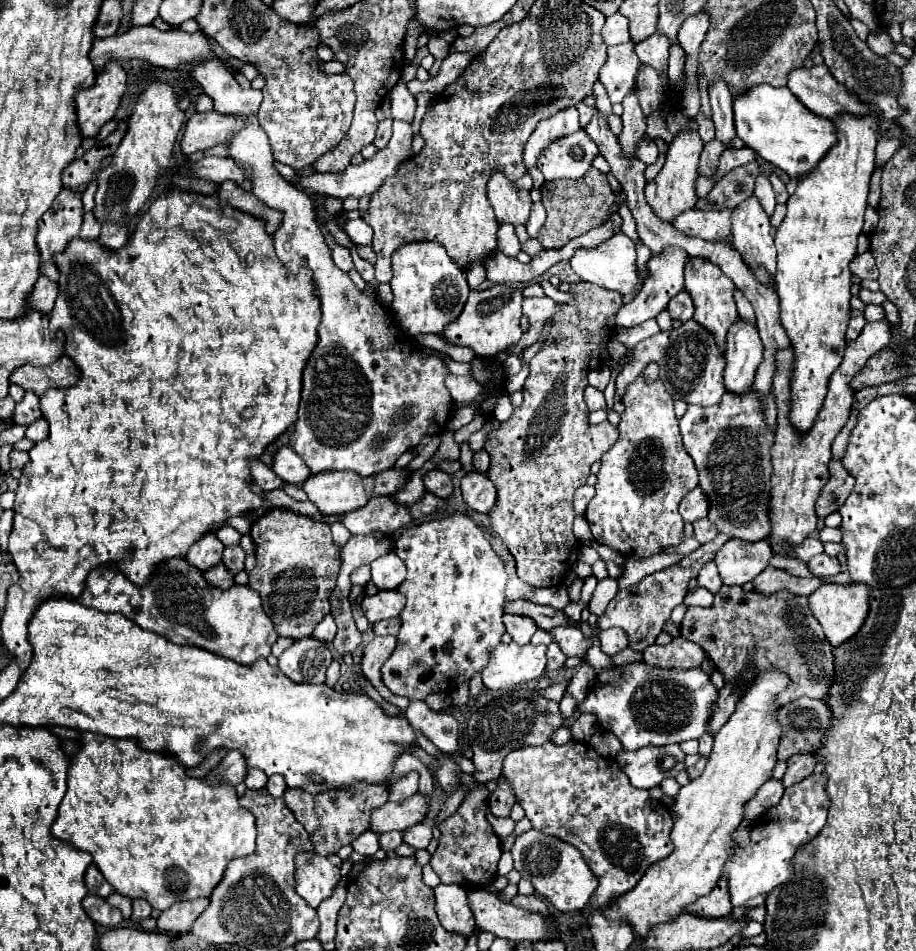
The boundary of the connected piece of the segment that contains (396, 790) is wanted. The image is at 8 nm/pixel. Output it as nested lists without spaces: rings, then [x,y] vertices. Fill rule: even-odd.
[[[417,771],[407,773],[403,779],[399,779],[391,785],[389,801],[401,801],[401,799],[407,799],[407,797],[415,795],[417,793],[417,783],[419,783],[419,773]]]

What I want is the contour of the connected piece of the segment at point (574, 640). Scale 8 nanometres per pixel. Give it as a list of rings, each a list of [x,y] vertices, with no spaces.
[[[553,627],[551,629],[551,635],[553,639],[559,643],[561,651],[567,655],[567,657],[583,657],[587,653],[587,649],[591,647],[591,639],[585,639],[581,629],[577,627]]]

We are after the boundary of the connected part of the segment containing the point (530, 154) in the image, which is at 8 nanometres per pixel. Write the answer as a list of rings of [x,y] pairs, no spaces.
[[[575,107],[571,109],[563,109],[563,113],[557,113],[555,117],[543,119],[535,133],[529,137],[529,141],[525,143],[525,151],[523,151],[523,163],[525,169],[533,169],[539,155],[559,137],[567,137],[571,133],[575,133],[577,129],[581,129],[579,125],[579,113]]]

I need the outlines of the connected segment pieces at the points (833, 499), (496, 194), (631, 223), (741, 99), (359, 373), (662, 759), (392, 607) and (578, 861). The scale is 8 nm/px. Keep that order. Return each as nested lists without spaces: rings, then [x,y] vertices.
[[[831,459],[829,473],[831,473],[829,481],[821,489],[821,495],[819,495],[817,503],[815,503],[817,517],[827,517],[827,515],[835,513],[845,503],[845,499],[849,497],[853,485],[855,485],[855,479],[845,469],[841,459]]]
[[[493,173],[487,183],[487,197],[497,215],[497,221],[511,223],[513,227],[525,225],[531,209],[529,191],[517,191],[511,181],[503,177],[503,173]]]
[[[626,202],[620,205],[618,214],[623,220],[621,231],[626,234],[634,243],[638,242],[639,236],[636,230],[636,223]]]
[[[755,85],[733,97],[733,119],[737,137],[765,161],[783,169],[789,177],[803,177],[835,145],[831,119],[811,113],[787,87]]]
[[[211,57],[207,63],[195,67],[191,71],[191,77],[203,87],[205,95],[209,95],[215,103],[215,109],[221,113],[243,113],[249,117],[249,125],[239,131],[229,141],[229,157],[243,163],[249,171],[249,177],[253,181],[253,193],[273,209],[283,211],[283,225],[279,231],[275,231],[275,251],[277,257],[295,271],[295,265],[305,265],[313,271],[315,281],[315,295],[321,303],[321,323],[319,323],[319,341],[313,353],[307,359],[307,365],[303,369],[303,391],[301,391],[301,403],[299,403],[299,417],[295,423],[295,429],[289,437],[289,447],[305,461],[311,475],[321,471],[355,471],[363,477],[391,469],[397,457],[401,457],[405,451],[419,445],[423,435],[441,433],[447,429],[447,421],[451,415],[451,395],[443,385],[443,377],[447,373],[447,367],[441,357],[431,355],[427,357],[423,351],[415,349],[411,339],[401,339],[399,329],[395,327],[395,321],[391,313],[377,303],[375,299],[367,297],[365,293],[359,293],[349,279],[347,273],[343,273],[331,259],[331,249],[325,243],[325,237],[321,233],[321,227],[315,217],[315,207],[309,195],[295,189],[287,179],[283,179],[275,167],[273,167],[273,153],[267,141],[267,135],[259,127],[257,121],[257,109],[261,105],[263,93],[259,89],[241,89],[233,77],[233,73],[223,67],[219,57]]]
[[[679,745],[643,747],[637,751],[621,751],[617,765],[625,771],[631,785],[637,789],[651,789],[663,779],[675,777],[683,769],[685,753]]]
[[[399,589],[379,591],[377,595],[363,597],[363,601],[361,601],[363,613],[369,619],[369,623],[399,617],[403,605],[405,605],[405,597],[403,597],[403,593],[399,593]]]
[[[531,829],[515,839],[511,853],[513,853],[515,869],[521,873],[521,877],[531,881],[535,891],[547,897],[559,911],[581,911],[589,901],[589,895],[597,887],[597,879],[587,867],[587,863],[583,861],[581,853],[573,845],[555,839],[551,835],[543,835]]]

